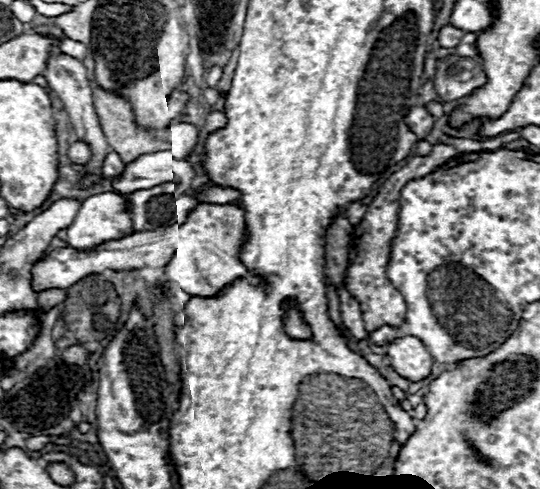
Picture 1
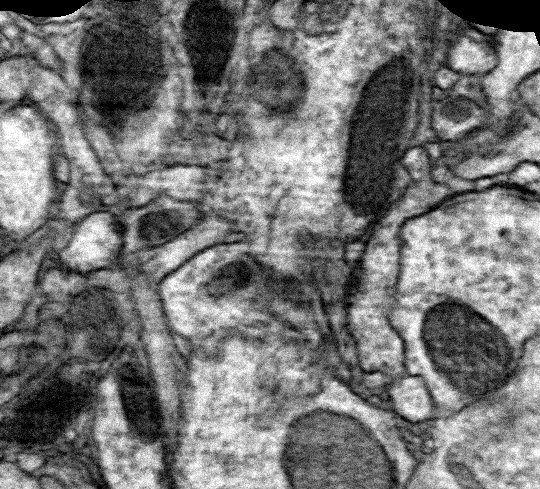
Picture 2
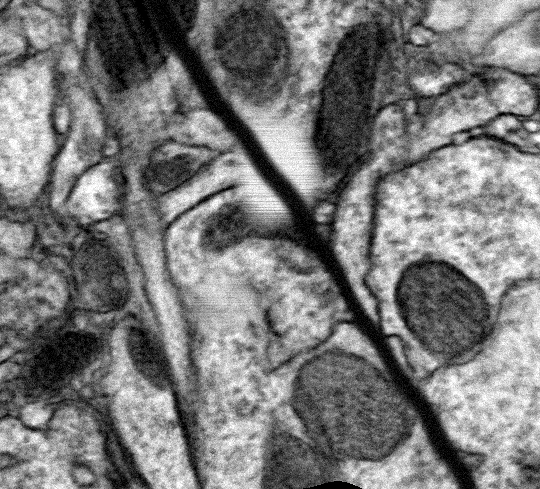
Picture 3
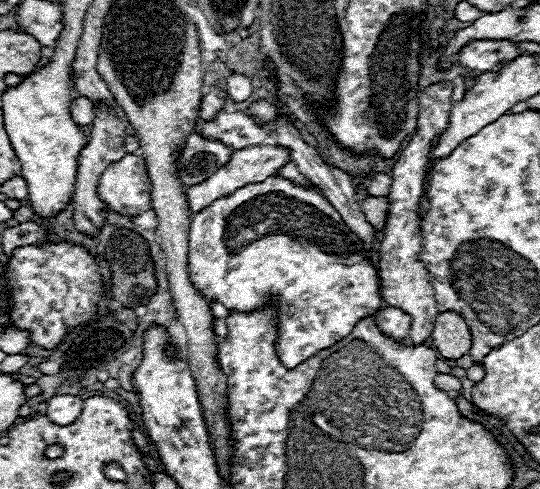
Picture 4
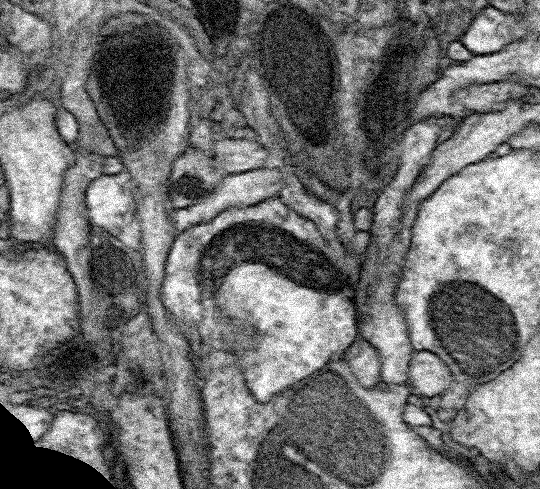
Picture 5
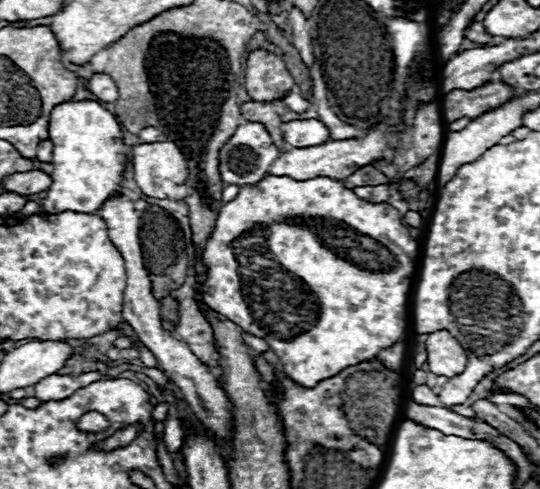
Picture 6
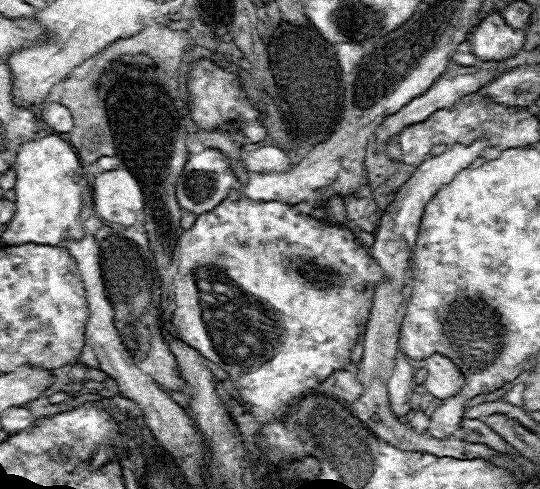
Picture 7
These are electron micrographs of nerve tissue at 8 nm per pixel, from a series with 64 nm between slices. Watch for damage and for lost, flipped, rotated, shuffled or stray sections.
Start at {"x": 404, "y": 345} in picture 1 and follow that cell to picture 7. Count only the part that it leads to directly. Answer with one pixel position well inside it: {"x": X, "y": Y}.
{"x": 446, "y": 381}

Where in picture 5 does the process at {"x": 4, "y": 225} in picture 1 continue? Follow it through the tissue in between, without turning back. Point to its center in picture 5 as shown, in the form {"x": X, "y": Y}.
{"x": 1, "y": 198}

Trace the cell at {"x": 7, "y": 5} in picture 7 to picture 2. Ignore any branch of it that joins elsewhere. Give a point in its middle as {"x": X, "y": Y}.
{"x": 47, "y": 90}

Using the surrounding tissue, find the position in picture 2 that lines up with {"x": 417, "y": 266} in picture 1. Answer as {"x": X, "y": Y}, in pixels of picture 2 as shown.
{"x": 415, "y": 306}

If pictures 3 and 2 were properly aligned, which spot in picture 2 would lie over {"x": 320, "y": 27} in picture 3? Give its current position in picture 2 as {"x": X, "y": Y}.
{"x": 346, "y": 69}

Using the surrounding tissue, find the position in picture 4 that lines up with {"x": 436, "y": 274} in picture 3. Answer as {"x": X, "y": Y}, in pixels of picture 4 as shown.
{"x": 487, "y": 248}

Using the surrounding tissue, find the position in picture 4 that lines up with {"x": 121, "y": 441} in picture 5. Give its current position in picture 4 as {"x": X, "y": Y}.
{"x": 152, "y": 419}

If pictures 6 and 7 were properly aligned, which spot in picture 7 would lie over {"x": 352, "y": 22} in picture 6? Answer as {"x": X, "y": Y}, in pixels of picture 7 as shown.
{"x": 303, "y": 44}

